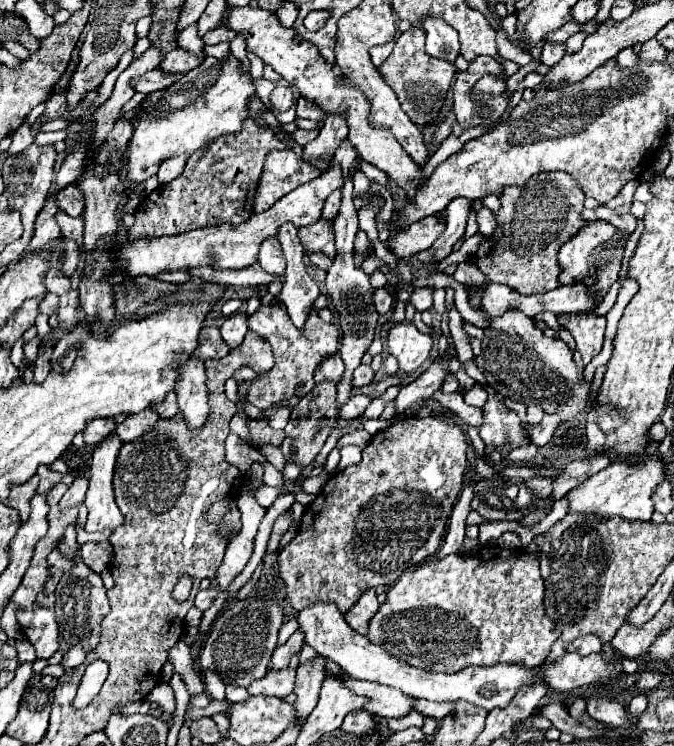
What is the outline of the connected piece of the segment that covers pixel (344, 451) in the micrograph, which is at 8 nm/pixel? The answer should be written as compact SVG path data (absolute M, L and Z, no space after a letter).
M343 446L341 448L341 460L339 460L339 468L345 468L349 464L355 464L362 458L362 451L359 446Z

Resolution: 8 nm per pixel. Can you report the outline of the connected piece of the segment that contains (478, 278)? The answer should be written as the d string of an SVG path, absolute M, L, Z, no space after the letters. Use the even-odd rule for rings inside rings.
M463 262L457 266L453 278L457 282L461 282L463 286L479 286L479 284L489 284L489 278L479 270L479 266L475 262Z

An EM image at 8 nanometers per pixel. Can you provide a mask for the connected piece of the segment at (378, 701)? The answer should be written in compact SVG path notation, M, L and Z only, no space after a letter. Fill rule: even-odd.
M327 662L327 672L335 672L341 674L347 680L347 686L357 692L359 696L367 696L371 702L363 706L363 710L381 716L381 718L397 718L397 716L407 716L413 710L413 702L415 698L405 696L403 692L399 692L397 688L391 686L383 686L383 684L375 684L375 682L367 682L367 680L355 680L349 678L335 662Z

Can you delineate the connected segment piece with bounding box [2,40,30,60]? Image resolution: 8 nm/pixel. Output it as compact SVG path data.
M9 40L4 42L2 46L19 60L27 60L30 56L30 52L18 42Z

